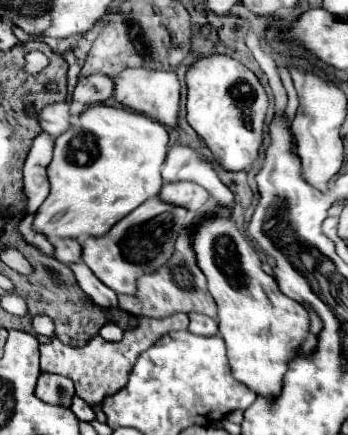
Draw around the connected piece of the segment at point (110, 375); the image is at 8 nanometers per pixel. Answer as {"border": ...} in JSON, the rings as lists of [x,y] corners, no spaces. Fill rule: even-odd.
{"border":[[[174,313],[166,319],[148,319],[140,317],[140,325],[134,331],[124,331],[124,339],[110,343],[102,337],[92,337],[84,347],[68,347],[62,345],[58,339],[40,345],[40,371],[42,373],[56,373],[70,377],[76,387],[76,395],[84,399],[90,407],[100,405],[106,397],[114,395],[122,385],[126,385],[126,377],[130,375],[130,369],[134,367],[134,361],[138,355],[154,345],[162,335],[170,331],[182,331],[188,327],[188,315],[186,313]]]}

